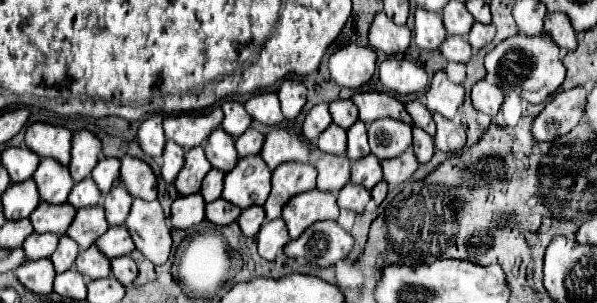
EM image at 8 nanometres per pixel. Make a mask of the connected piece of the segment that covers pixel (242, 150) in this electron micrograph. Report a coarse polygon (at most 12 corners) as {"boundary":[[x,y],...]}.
{"boundary":[[247,129],[237,139],[239,157],[261,151],[265,135]]}

